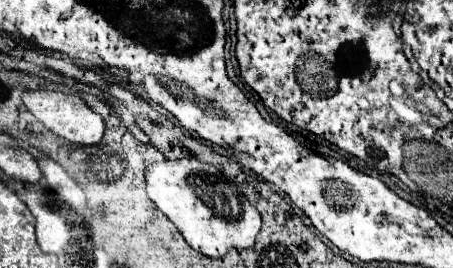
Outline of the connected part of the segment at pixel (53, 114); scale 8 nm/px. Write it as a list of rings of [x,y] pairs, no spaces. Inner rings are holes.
[[[27,90],[25,92],[25,106],[33,112],[47,130],[57,134],[59,138],[67,140],[75,146],[95,146],[103,138],[105,120],[103,116],[95,114],[79,96],[65,94],[65,92],[51,92],[51,90]]]

